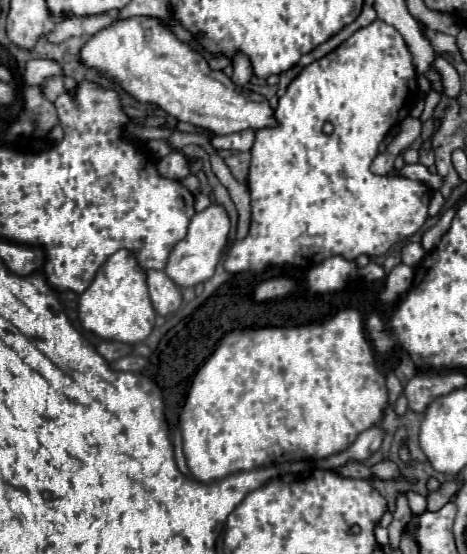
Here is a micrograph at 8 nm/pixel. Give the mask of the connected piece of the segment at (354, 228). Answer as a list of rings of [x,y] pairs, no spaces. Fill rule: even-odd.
[[[374,20],[370,26],[356,30],[336,50],[302,68],[278,100],[274,112],[276,126],[256,132],[248,174],[252,222],[248,236],[236,240],[228,252],[224,270],[254,274],[262,274],[266,266],[296,266],[308,270],[330,256],[342,256],[346,260],[356,260],[360,254],[382,256],[394,244],[414,236],[428,218],[432,188],[420,180],[408,180],[398,174],[376,176],[370,172],[370,164],[388,130],[410,114],[416,98],[418,78],[412,54],[400,32],[382,20]],[[326,122],[334,124],[330,136],[322,132]]]

